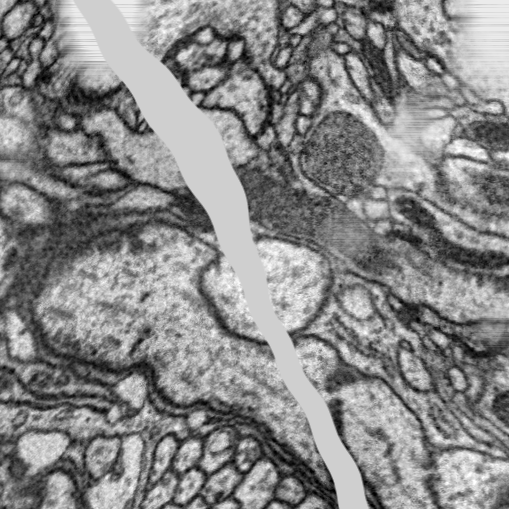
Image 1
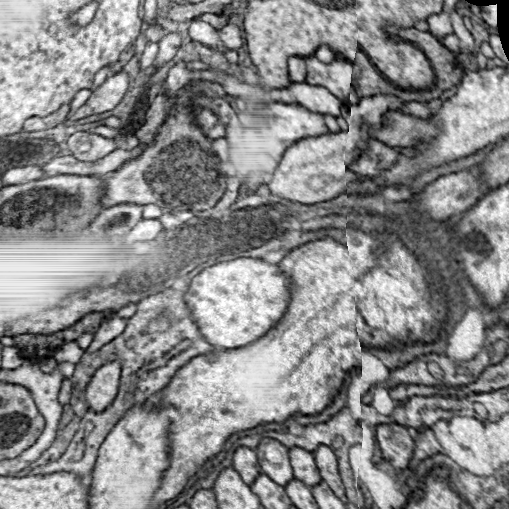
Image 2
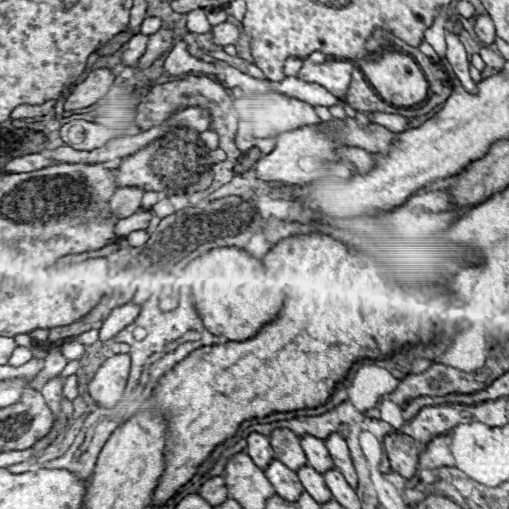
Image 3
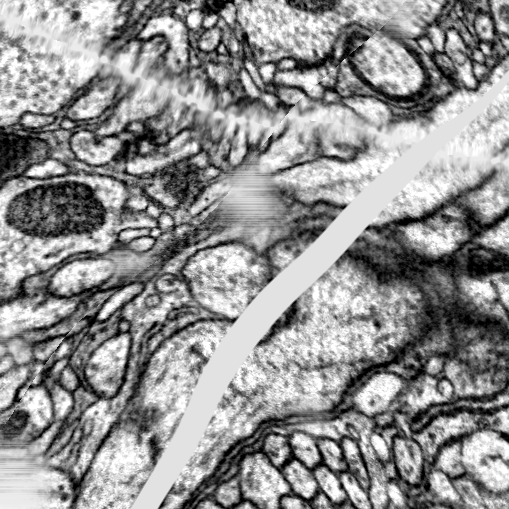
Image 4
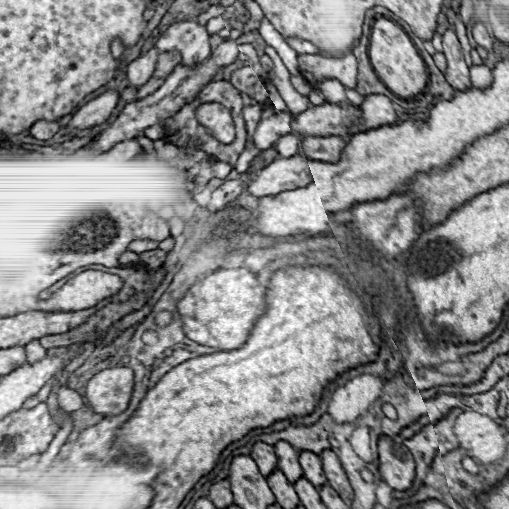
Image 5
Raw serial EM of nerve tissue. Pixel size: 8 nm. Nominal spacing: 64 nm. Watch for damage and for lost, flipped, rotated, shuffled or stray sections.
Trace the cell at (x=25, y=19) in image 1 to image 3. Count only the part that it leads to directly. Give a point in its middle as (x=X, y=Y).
(x=485, y=26)

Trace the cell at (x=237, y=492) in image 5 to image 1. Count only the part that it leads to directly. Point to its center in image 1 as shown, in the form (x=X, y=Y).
(x=256, y=489)

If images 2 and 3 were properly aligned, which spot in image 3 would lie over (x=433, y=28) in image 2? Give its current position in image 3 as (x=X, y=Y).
(x=424, y=40)

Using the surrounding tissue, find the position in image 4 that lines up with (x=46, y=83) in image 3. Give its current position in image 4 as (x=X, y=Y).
(x=50, y=92)

